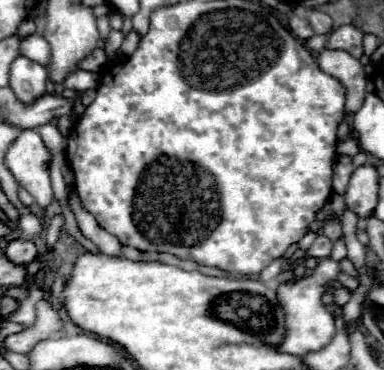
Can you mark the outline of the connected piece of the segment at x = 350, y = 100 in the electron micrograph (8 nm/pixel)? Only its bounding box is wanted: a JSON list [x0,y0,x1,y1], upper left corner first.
[317,50,365,114]

